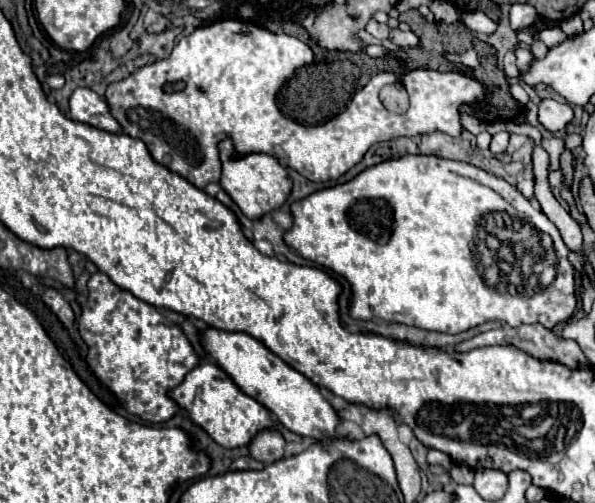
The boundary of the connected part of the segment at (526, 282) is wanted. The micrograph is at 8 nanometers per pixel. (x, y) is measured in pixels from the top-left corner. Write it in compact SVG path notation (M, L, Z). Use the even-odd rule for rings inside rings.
M407 154L407 156L401 156L399 160L389 160L389 162L381 162L377 166L371 166L347 184L313 192L311 196L291 204L291 212L293 212L295 224L291 230L287 230L285 244L295 248L305 260L311 260L311 262L315 262L327 270L333 270L335 274L343 276L351 284L351 290L353 290L351 316L357 320L383 320L383 322L393 320L397 324L417 326L423 330L459 334L459 332L465 332L465 330L475 328L475 326L489 322L489 320L499 320L499 322L505 322L509 326L541 322L543 326L553 328L555 324L569 320L571 314L575 312L575 306L577 306L575 270L571 272L569 248L561 240L559 230L553 226L553 222L549 222L549 218L543 212L535 210L533 204L515 186L511 186L503 178L487 174L485 170L479 170L467 162L453 162L453 160L445 160L445 158L437 158L437 156L411 156L411 154ZM543 270L557 270L557 274L553 276L551 282L545 282Z

